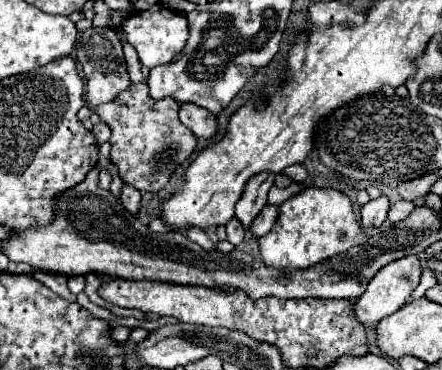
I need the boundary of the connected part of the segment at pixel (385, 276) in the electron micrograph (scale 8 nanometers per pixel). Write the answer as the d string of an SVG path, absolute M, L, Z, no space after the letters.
M417 256L399 258L399 260L383 266L383 270L379 270L379 274L375 274L375 278L369 282L365 294L355 302L355 314L357 314L359 322L375 326L381 318L397 312L403 304L409 302L411 292L419 284L419 278L421 278L421 264L419 264Z

